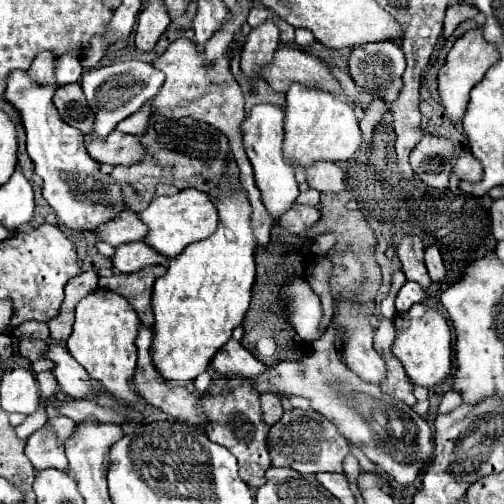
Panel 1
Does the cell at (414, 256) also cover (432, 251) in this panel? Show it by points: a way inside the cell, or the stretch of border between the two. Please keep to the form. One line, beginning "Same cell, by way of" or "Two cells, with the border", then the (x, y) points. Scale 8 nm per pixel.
Two cells, with the border (426, 244), (425, 265), (428, 274), (432, 279), (432, 283)

